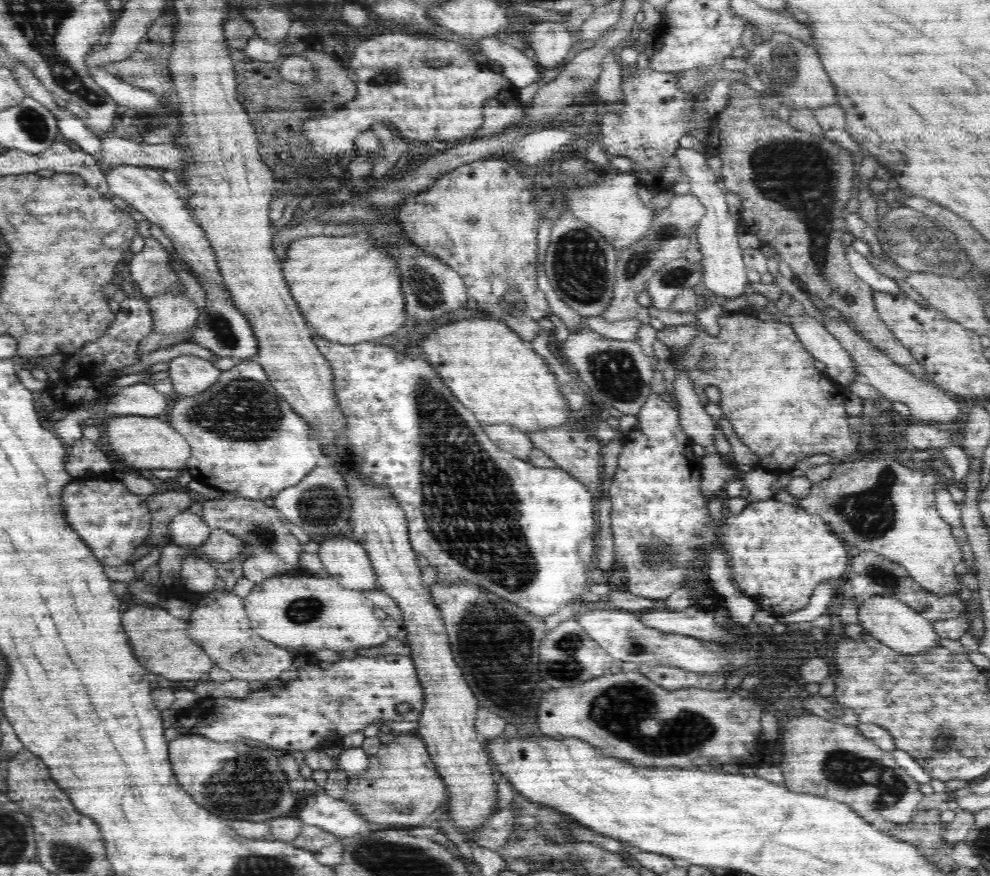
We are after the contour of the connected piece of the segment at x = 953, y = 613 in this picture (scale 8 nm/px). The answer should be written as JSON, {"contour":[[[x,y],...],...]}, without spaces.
{"contour":[[[861,551],[857,556],[852,558],[851,572],[848,570],[848,578],[843,579],[841,599],[853,598],[857,608],[870,598],[871,595],[894,595],[908,603],[910,607],[918,611],[926,620],[936,622],[945,618],[966,618],[969,611],[966,602],[960,595],[938,597],[934,593],[927,592],[922,585],[915,584],[914,579],[902,568],[902,565],[885,560],[878,553]]]}

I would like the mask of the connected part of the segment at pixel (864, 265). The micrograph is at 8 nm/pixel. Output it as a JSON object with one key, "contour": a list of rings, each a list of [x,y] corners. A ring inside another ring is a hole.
{"contour":[[[851,245],[845,247],[847,263],[851,266],[851,270],[860,278],[865,284],[868,284],[874,292],[882,292],[884,294],[902,294],[899,289],[897,280],[880,275],[880,272],[869,264],[868,258],[864,258]]]}

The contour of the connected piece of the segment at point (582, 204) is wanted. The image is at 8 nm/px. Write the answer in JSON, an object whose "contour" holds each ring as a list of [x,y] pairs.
{"contour":[[[628,170],[616,172],[616,178],[606,178],[598,184],[590,184],[580,190],[574,190],[568,200],[568,206],[572,210],[571,216],[596,229],[617,250],[630,247],[650,232],[652,220],[660,218],[660,213],[651,205],[646,206],[640,201],[638,196],[640,185],[636,175],[632,170]]]}

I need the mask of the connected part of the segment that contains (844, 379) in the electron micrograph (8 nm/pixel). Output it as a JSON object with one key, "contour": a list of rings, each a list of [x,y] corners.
{"contour":[[[805,313],[802,316],[790,316],[790,318],[787,318],[787,321],[790,321],[788,324],[794,328],[797,337],[804,343],[806,350],[809,350],[816,360],[824,362],[826,369],[823,371],[823,374],[828,374],[836,383],[846,388],[850,382],[856,381],[856,378],[863,379],[862,375],[857,375],[857,363],[851,358],[849,352],[844,350],[840,341],[834,338],[834,335],[830,334],[818,320],[811,318]]]}

